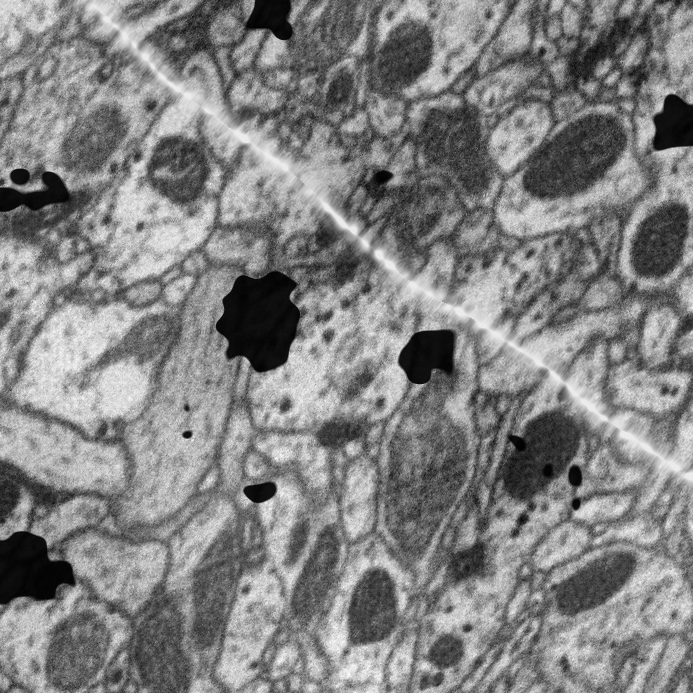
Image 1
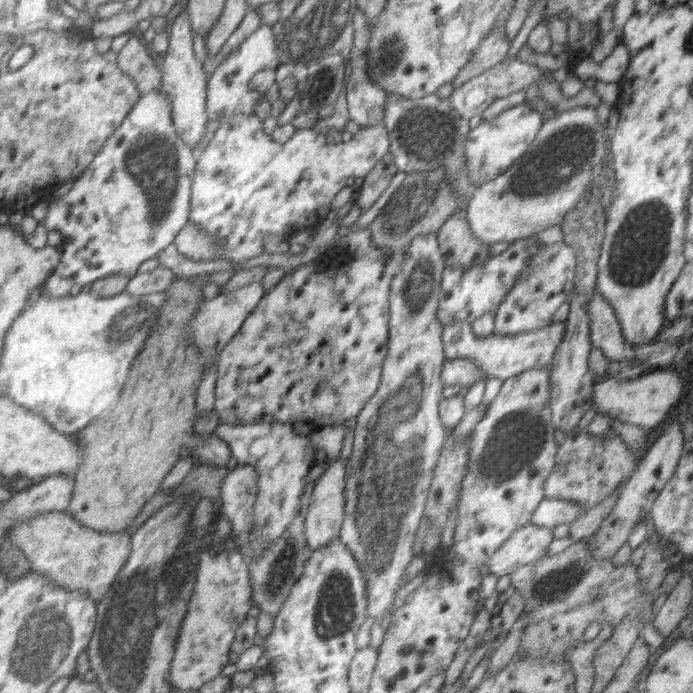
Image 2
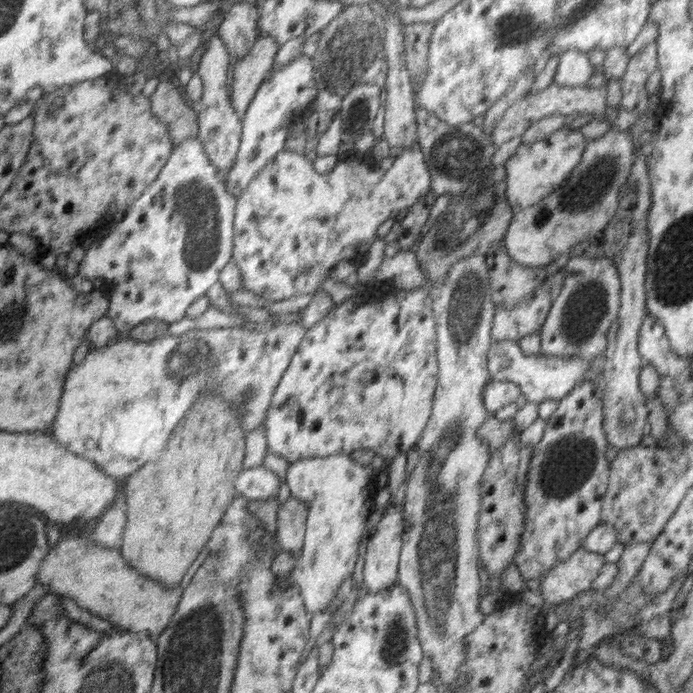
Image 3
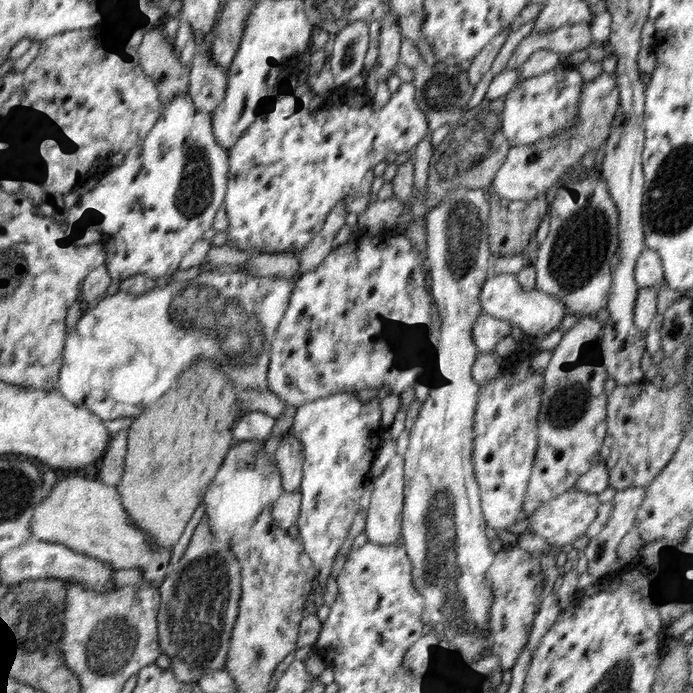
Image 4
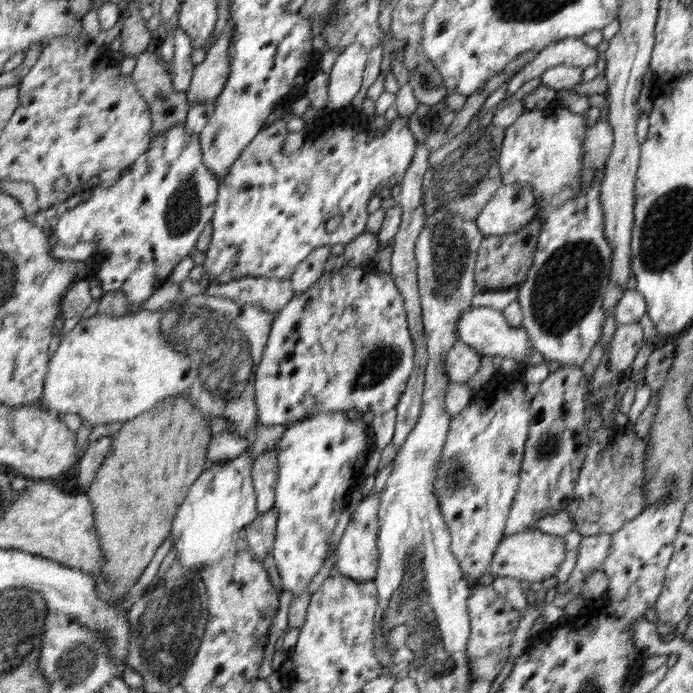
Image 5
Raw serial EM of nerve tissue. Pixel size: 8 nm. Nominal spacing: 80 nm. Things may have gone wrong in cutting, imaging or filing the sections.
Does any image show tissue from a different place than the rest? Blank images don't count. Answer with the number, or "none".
none

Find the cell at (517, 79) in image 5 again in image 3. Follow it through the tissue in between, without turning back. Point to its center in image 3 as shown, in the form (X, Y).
(575, 68)

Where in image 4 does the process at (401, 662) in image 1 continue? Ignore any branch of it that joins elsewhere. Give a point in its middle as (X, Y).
(420, 660)

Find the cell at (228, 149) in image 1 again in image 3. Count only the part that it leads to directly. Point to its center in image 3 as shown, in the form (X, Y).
(220, 129)

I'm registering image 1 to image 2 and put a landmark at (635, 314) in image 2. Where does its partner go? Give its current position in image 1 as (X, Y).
(658, 307)

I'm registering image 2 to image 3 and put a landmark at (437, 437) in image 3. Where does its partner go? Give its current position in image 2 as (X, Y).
(385, 408)

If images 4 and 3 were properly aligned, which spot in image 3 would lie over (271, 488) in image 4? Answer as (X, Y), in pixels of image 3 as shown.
(270, 543)

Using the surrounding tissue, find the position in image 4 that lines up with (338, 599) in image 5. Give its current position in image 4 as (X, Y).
(369, 571)

